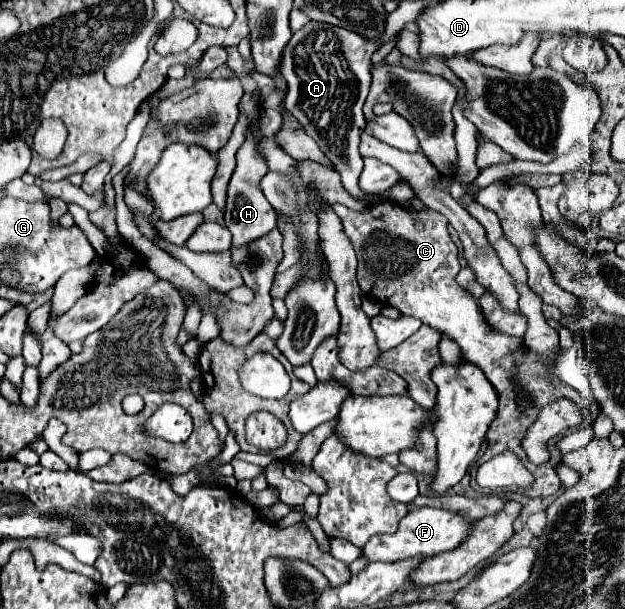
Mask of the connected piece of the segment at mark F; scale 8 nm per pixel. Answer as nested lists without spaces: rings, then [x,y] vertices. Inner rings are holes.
[[[420,507],[420,509],[412,509],[398,525],[396,533],[392,535],[374,535],[370,537],[370,541],[362,547],[362,559],[366,559],[368,563],[374,561],[384,561],[384,563],[394,563],[394,561],[402,561],[402,559],[410,559],[410,557],[432,557],[444,551],[452,551],[456,549],[470,531],[470,521],[466,521],[460,515],[454,515],[452,511],[444,511],[444,509],[432,509],[432,507]]]

